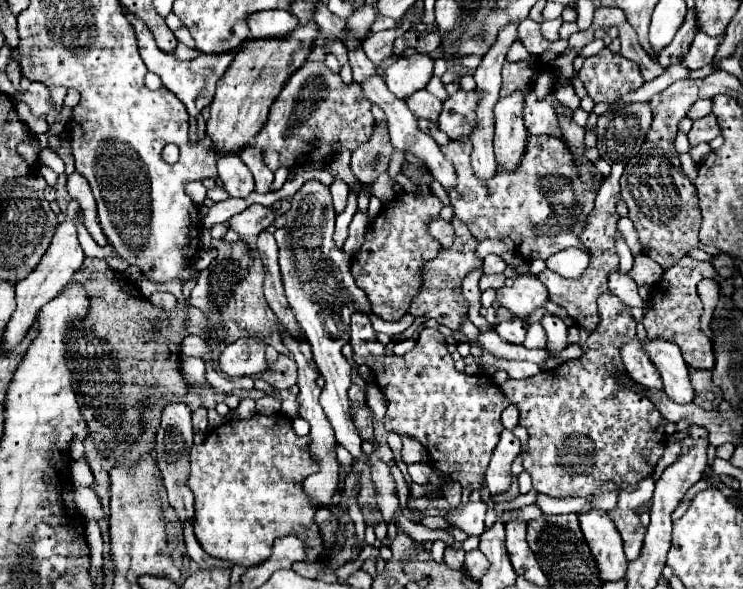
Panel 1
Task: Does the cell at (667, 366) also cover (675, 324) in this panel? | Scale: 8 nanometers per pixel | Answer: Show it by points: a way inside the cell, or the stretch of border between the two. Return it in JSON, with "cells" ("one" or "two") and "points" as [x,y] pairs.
{"cells":"two","points":[[648,339],[663,338],[667,341],[675,342],[680,347],[683,359],[685,360],[685,363],[688,365],[688,368]]}

